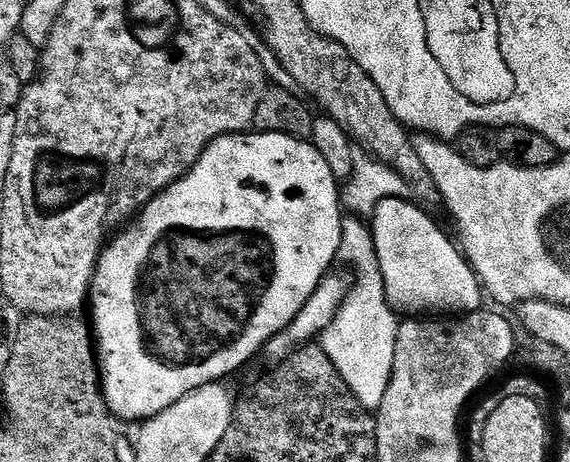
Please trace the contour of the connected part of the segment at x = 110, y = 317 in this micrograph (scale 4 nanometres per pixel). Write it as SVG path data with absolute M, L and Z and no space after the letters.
M244 132L225 134L216 142L210 142L195 167L184 178L178 178L172 186L166 186L139 211L134 221L100 254L99 261L95 263L89 295L89 318L93 323L93 337L101 363L103 399L117 419L142 423L146 419L156 418L165 412L165 408L177 404L177 400L197 388L222 383L227 380L223 378L241 369L258 350L260 353L266 347L273 335L280 334L292 322L339 257L342 220L345 217L341 209L340 191L340 183L330 171L325 157L310 141L288 134Z

